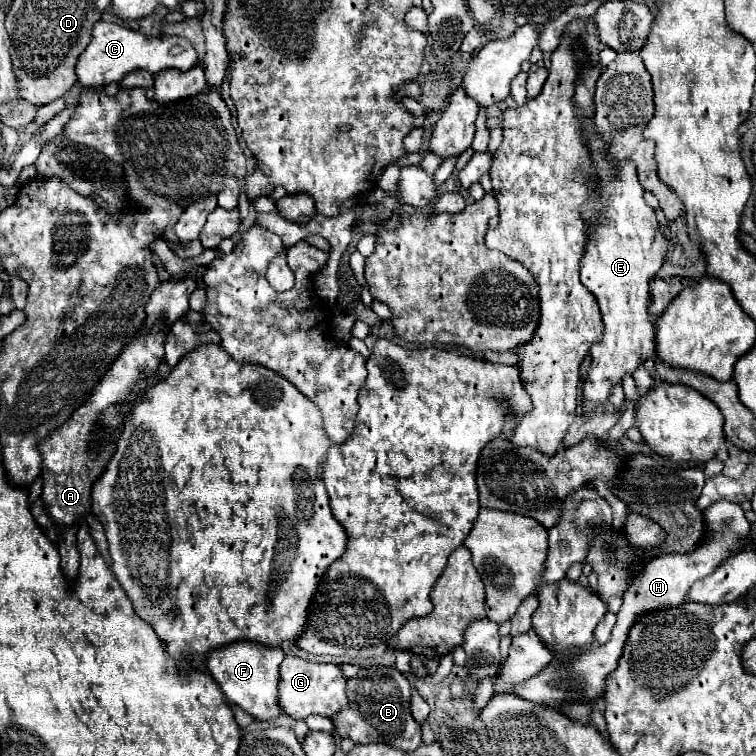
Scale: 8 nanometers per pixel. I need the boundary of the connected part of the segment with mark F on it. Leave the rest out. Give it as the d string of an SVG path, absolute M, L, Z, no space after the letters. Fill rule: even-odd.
M237 641L211 651L207 657L207 667L229 703L239 705L243 711L259 721L267 721L281 715L277 703L277 675L283 657L285 653L281 647L267 647L255 641Z

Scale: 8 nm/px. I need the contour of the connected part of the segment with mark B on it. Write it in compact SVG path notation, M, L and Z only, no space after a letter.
M373 665L361 669L347 681L349 705L331 717L335 733L339 737L349 737L355 743L387 743L401 751L415 751L421 743L421 725L411 717L409 697L411 685L395 667Z

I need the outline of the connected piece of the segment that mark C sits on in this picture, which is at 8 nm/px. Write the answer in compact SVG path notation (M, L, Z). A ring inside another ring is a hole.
M99 21L93 29L93 39L85 53L77 61L77 77L83 87L101 87L103 83L113 83L123 79L129 71L145 69L149 73L159 73L163 69L189 71L197 65L197 53L185 37L147 37L141 31L127 29L117 23Z

